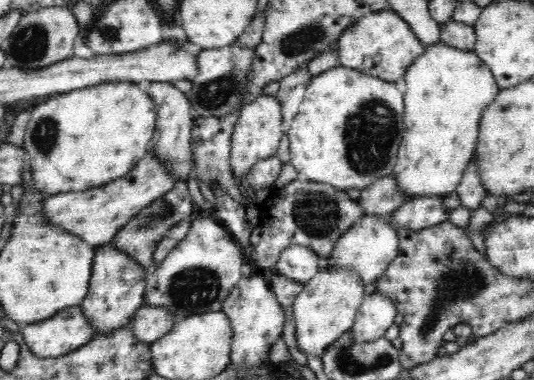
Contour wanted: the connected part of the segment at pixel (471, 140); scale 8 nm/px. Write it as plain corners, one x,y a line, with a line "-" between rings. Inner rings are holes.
442,42
426,47
404,76
408,89
404,94
406,134
403,134
393,170
399,190
408,198
441,196
445,198
458,188
462,176
474,158
482,112
501,91
493,73
474,51
462,51

